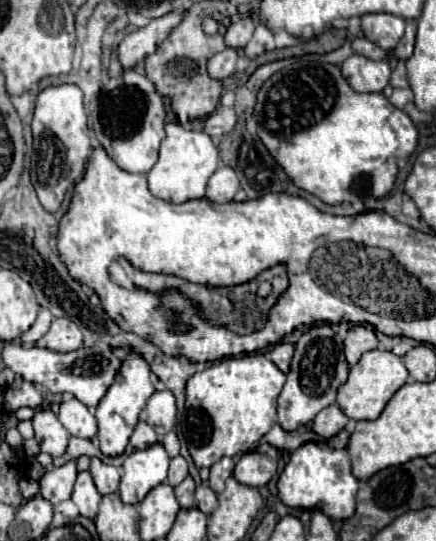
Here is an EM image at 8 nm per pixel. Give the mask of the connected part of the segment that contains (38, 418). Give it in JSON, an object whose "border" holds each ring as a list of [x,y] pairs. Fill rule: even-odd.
{"border":[[[35,410],[31,422],[41,452],[47,452],[49,456],[61,456],[71,434],[63,428],[63,424],[59,424],[59,418],[51,410]]]}

